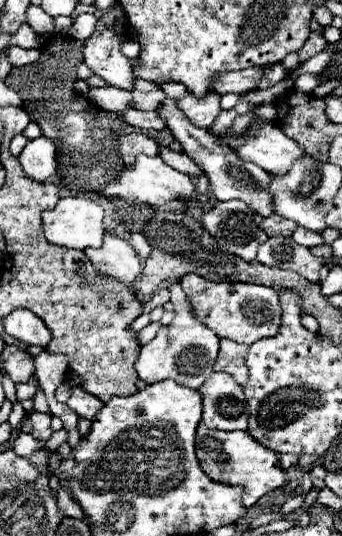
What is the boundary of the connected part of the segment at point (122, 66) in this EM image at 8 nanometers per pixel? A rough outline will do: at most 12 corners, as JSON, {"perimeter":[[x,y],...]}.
{"perimeter":[[109,30],[85,40],[83,60],[109,86],[135,88]]}

